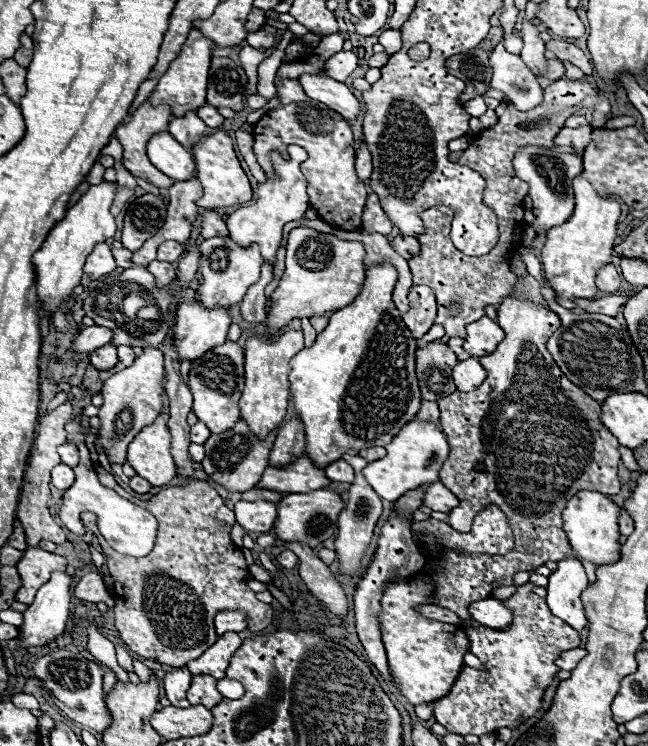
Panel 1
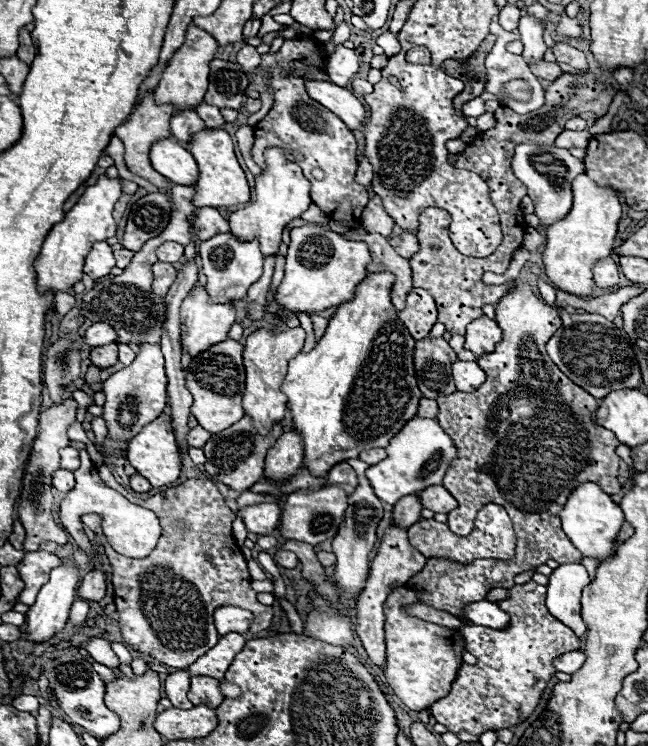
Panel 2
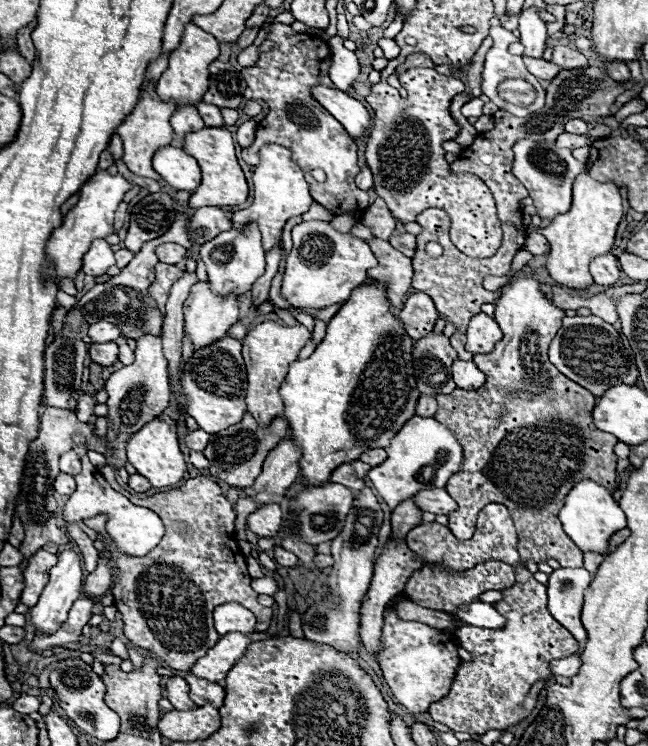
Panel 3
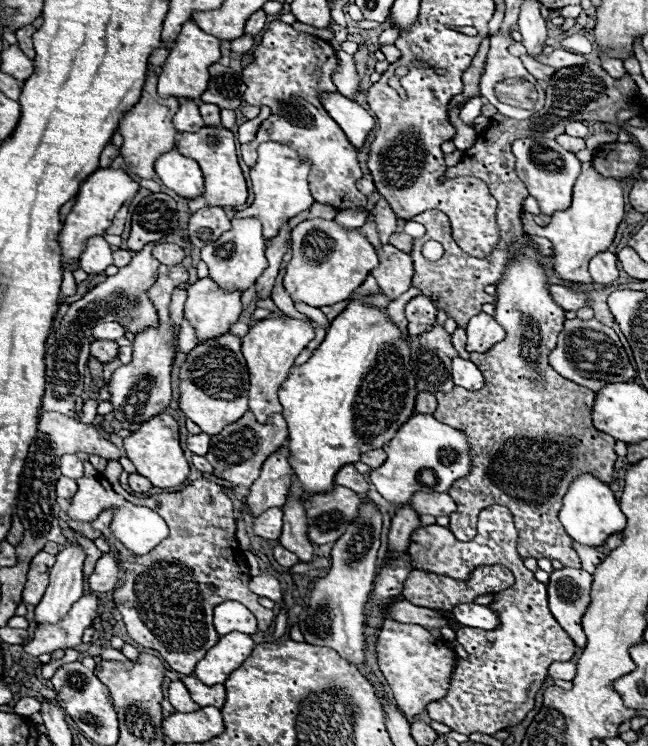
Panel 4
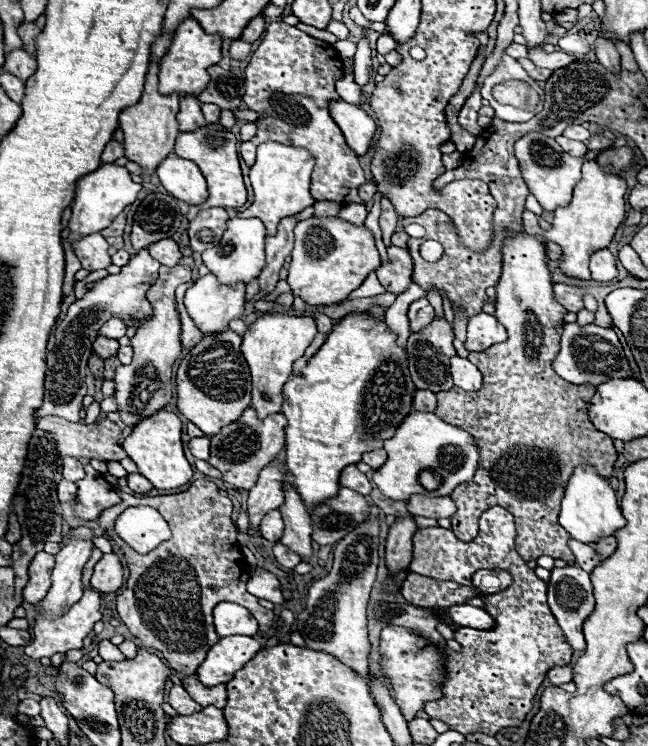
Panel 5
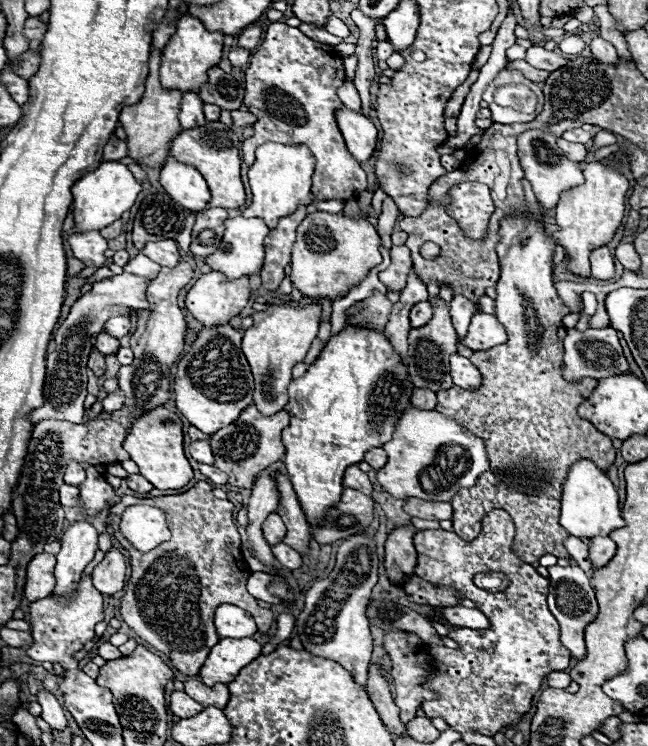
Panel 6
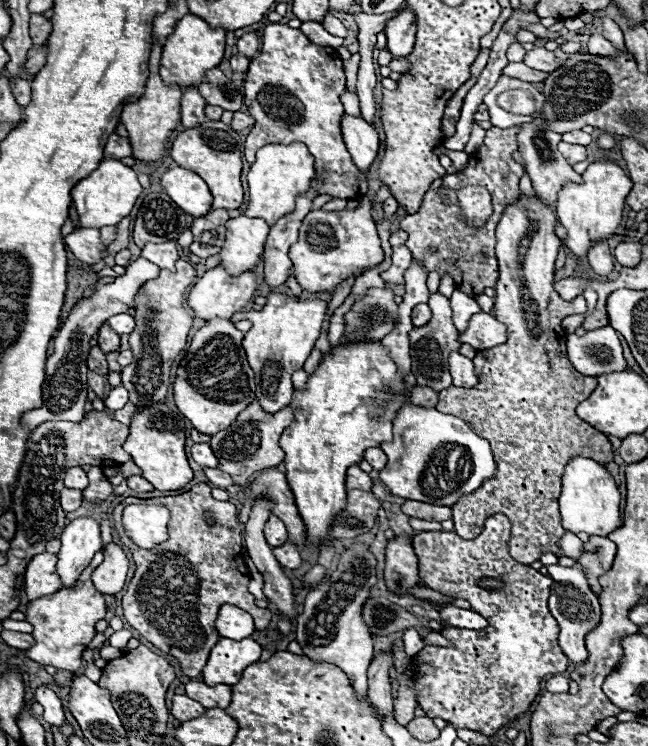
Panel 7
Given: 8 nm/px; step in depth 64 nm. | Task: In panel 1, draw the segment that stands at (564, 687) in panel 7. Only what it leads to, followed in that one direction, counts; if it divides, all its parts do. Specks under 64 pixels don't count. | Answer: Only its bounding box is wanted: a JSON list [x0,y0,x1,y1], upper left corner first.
[556,648,586,672]

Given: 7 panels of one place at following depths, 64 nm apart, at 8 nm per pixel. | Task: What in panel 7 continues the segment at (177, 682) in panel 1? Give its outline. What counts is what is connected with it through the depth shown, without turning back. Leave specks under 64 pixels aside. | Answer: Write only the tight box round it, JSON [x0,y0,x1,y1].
[172,694,204,722]

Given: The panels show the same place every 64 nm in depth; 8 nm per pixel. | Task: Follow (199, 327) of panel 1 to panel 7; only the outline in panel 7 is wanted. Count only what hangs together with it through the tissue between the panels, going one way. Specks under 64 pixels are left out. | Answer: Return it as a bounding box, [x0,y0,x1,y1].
[188,266,256,320]

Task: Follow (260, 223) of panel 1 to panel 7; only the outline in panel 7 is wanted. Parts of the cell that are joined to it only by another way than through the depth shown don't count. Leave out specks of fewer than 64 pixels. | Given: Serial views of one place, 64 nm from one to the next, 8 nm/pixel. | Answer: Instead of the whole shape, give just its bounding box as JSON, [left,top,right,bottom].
[246,142,314,226]

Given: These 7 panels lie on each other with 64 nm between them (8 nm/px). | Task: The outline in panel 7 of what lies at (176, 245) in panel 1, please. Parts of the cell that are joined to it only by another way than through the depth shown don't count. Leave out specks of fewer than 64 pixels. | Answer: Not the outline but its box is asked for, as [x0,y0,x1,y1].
[142,240,180,270]

